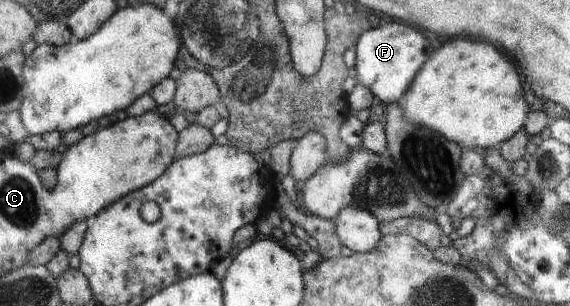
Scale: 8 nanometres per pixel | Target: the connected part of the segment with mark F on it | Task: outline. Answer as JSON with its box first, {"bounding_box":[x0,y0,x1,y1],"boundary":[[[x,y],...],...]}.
{"bounding_box":[355,21,433,105],"boundary":[[[393,21],[379,29],[369,29],[360,36],[356,45],[355,67],[358,82],[387,105],[399,102],[407,87],[412,85],[415,75],[420,73],[425,61],[431,57],[431,53],[433,49],[429,39],[409,25]]]}

